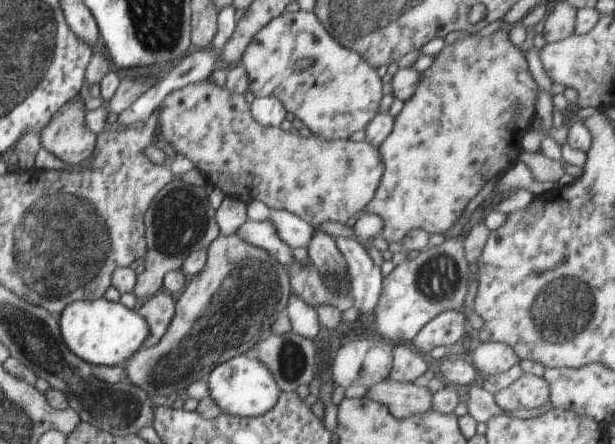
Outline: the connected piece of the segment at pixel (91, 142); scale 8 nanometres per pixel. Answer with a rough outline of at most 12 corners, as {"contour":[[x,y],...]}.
{"contour":[[83,99],[68,101],[40,133],[46,151],[70,165],[95,153]]}

